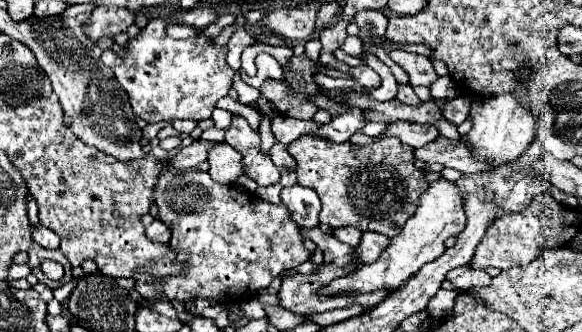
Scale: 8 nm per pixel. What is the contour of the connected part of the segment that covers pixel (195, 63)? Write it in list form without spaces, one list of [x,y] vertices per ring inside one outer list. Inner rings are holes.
[[[152,19],[126,49],[126,57],[118,59],[112,51],[104,51],[100,61],[114,71],[116,81],[126,91],[134,113],[146,123],[172,119],[208,119],[216,101],[232,87],[236,71],[226,63],[226,47],[218,47],[214,39],[198,33],[190,39],[172,39],[166,35],[168,23]]]

